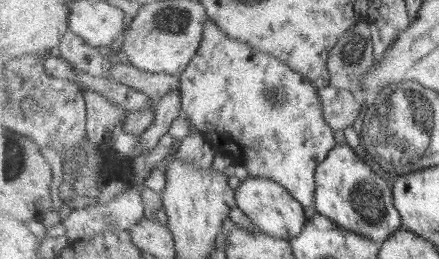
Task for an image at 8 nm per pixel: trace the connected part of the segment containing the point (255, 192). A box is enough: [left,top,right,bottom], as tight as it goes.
[235,176,307,240]

